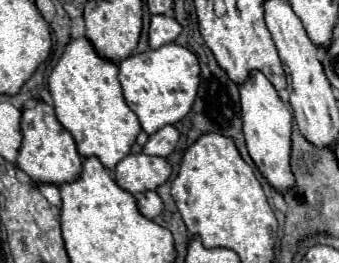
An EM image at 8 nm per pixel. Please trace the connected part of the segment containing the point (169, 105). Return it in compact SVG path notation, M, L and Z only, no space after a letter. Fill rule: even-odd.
M165 44L157 50L147 50L143 54L133 54L125 58L119 64L119 82L123 86L123 96L125 96L127 106L139 116L141 128L147 134L155 134L159 128L167 124L177 124L191 110L195 96L197 96L197 88L199 88L199 62L191 50L179 44Z

